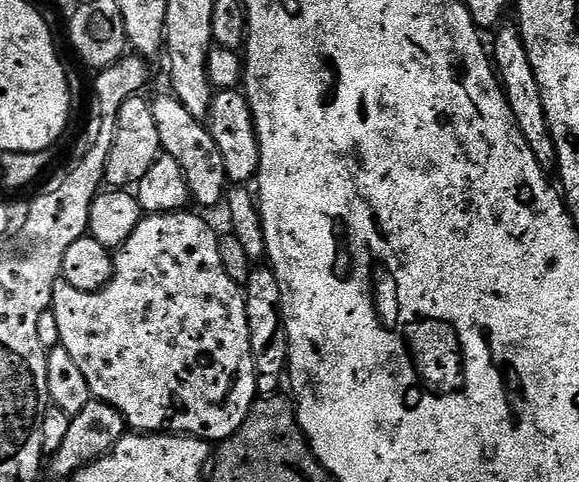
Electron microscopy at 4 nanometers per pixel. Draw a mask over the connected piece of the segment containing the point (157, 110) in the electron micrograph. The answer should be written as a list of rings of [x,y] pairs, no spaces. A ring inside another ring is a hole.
[[[174,97],[154,100],[151,103],[153,118],[157,121],[157,133],[161,133],[161,145],[164,152],[181,165],[181,173],[185,173],[185,181],[189,185],[192,200],[203,207],[215,207],[224,202],[229,191],[229,180],[225,173],[225,157],[221,157],[221,149],[217,149],[217,141],[213,141],[210,130],[205,126],[198,114]]]

